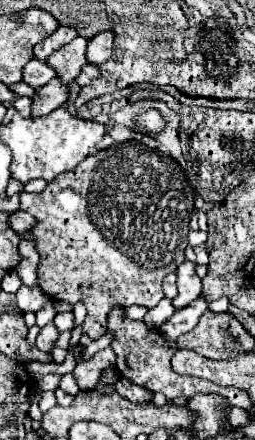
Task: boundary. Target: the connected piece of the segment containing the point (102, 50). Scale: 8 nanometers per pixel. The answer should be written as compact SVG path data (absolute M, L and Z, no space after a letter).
M105 30L105 32L99 32L97 36L93 36L89 40L89 46L87 46L87 62L89 64L107 62L111 58L113 44L115 44L115 32L113 30Z

